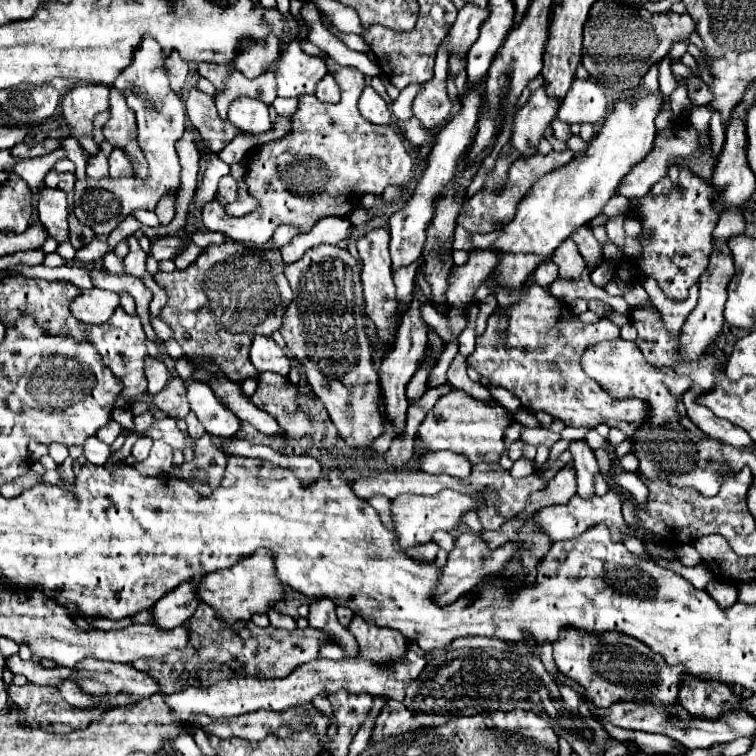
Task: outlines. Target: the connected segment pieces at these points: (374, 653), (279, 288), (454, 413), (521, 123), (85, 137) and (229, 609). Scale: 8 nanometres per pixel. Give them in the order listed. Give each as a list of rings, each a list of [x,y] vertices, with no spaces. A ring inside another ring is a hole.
[[[354,617],[348,625],[348,631],[356,637],[362,657],[376,663],[390,663],[402,659],[408,649],[406,637],[400,631],[368,625],[368,621],[364,621],[362,617]]]
[[[236,241],[208,245],[188,269],[176,269],[172,273],[160,271],[154,275],[154,281],[168,295],[160,319],[174,329],[176,341],[192,361],[206,357],[206,365],[222,369],[230,381],[256,377],[258,371],[248,357],[252,337],[278,331],[288,303],[292,301],[292,289],[284,277],[284,267],[286,263],[280,259],[278,249],[248,249]]]
[[[452,391],[448,395],[442,395],[436,405],[426,413],[426,419],[420,423],[414,437],[414,455],[422,455],[424,451],[450,449],[468,457],[472,465],[498,463],[500,455],[504,453],[504,429],[510,423],[510,415],[498,403],[480,403],[464,391]]]
[[[540,87],[530,95],[524,105],[516,109],[510,145],[522,157],[530,157],[538,151],[538,143],[544,137],[544,131],[550,121],[556,117],[558,105],[560,103],[554,97],[546,95],[544,87]]]
[[[78,85],[62,99],[62,117],[90,155],[98,153],[98,145],[92,139],[92,121],[98,113],[108,109],[108,95],[110,89],[106,85]]]
[[[260,551],[254,553],[252,557],[238,561],[228,569],[220,569],[204,575],[198,585],[198,593],[204,603],[216,609],[220,619],[232,623],[238,619],[250,619],[250,615],[254,613],[268,613],[268,609],[274,607],[284,597],[284,585],[276,577],[272,553]]]

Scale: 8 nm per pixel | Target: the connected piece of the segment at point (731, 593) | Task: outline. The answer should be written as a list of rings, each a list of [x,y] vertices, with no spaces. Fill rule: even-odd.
[[[714,579],[714,581],[710,581],[710,583],[706,585],[706,593],[708,593],[714,601],[718,601],[722,609],[734,605],[736,599],[738,599],[738,589],[736,589],[730,581],[718,581],[718,579]]]

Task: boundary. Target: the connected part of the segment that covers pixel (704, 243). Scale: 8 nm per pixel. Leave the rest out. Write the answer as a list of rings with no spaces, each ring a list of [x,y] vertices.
[[[680,167],[680,183],[672,187],[668,195],[644,195],[634,199],[636,211],[640,213],[644,225],[652,231],[652,239],[642,241],[642,255],[633,259],[634,276],[654,277],[660,289],[672,301],[684,301],[688,289],[696,283],[696,279],[704,273],[710,253],[712,253],[712,229],[716,227],[718,213],[712,207],[712,199],[716,189],[696,175],[692,175],[686,167]]]

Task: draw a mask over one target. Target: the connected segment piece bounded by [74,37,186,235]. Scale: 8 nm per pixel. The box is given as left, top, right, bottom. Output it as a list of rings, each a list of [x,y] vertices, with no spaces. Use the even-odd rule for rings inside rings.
[[[144,37],[134,49],[132,61],[124,73],[116,79],[114,89],[118,89],[126,103],[136,113],[138,123],[138,143],[147,160],[148,179],[76,179],[74,185],[74,215],[88,225],[96,235],[108,235],[132,209],[154,209],[162,195],[176,193],[180,187],[180,163],[176,155],[176,141],[184,133],[184,105],[178,93],[172,91],[166,71],[166,57],[160,53],[156,39]]]

